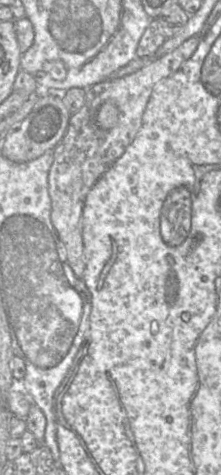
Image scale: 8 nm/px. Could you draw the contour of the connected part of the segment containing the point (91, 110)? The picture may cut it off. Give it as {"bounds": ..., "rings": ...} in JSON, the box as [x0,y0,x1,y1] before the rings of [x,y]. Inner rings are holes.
{"bounds":[49,36,199,279],"rings":[[[193,36],[183,42],[179,47],[140,70],[117,79],[107,79],[86,89],[85,102],[82,108],[72,114],[67,130],[61,141],[53,149],[53,163],[49,171],[49,195],[51,198],[51,221],[65,248],[66,259],[78,278],[83,279],[85,273],[84,239],[82,236],[82,213],[86,196],[96,182],[111,168],[111,166],[124,154],[134,140],[142,125],[142,117],[151,96],[153,88],[180,69],[189,59],[199,45],[199,36]],[[106,100],[113,100],[119,109],[117,124],[110,130],[101,129],[97,123],[97,113]]]}

